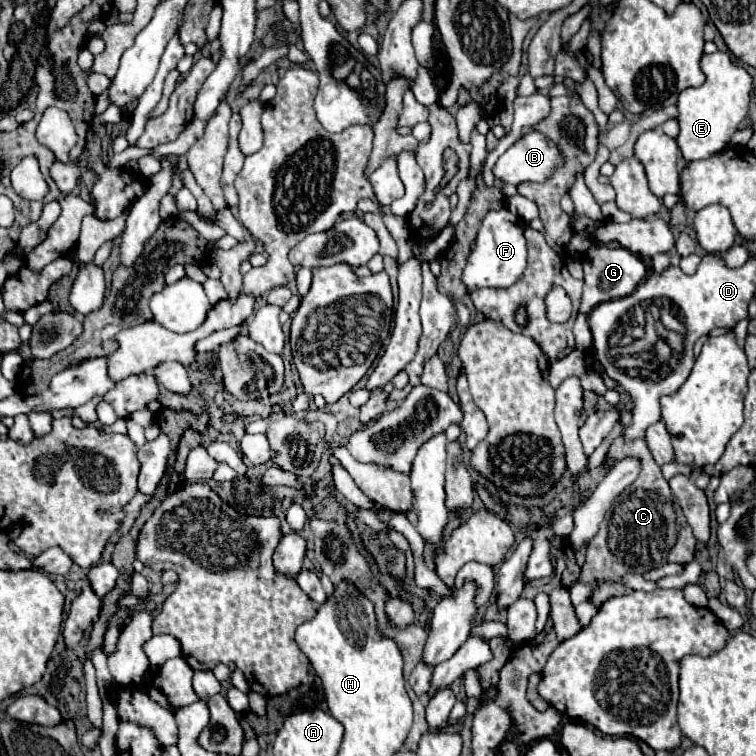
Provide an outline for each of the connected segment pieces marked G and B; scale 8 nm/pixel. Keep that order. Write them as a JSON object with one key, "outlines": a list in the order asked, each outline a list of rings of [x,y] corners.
{"outlines":[[[[592,244],[590,250],[582,256],[584,264],[584,294],[580,302],[580,314],[588,314],[600,302],[608,302],[612,298],[622,298],[634,292],[634,288],[646,278],[646,264],[640,256],[628,250],[608,250],[602,244]]],[[[530,132],[498,158],[492,172],[506,184],[518,186],[526,180],[544,182],[560,164],[558,148],[544,134]]]]}

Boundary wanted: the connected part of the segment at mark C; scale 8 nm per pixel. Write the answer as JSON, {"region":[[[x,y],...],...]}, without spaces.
{"region":[[[618,436],[612,440],[606,456],[614,460],[638,458],[640,474],[632,482],[632,486],[628,486],[614,500],[602,526],[604,534],[598,534],[588,544],[586,564],[580,572],[580,582],[592,586],[592,596],[588,600],[594,606],[604,604],[612,596],[624,596],[632,592],[622,582],[624,574],[644,574],[668,562],[690,562],[696,548],[692,528],[688,526],[680,504],[676,504],[676,498],[672,496],[672,490],[664,480],[660,466],[652,460],[644,440],[626,440],[624,436]]]}

